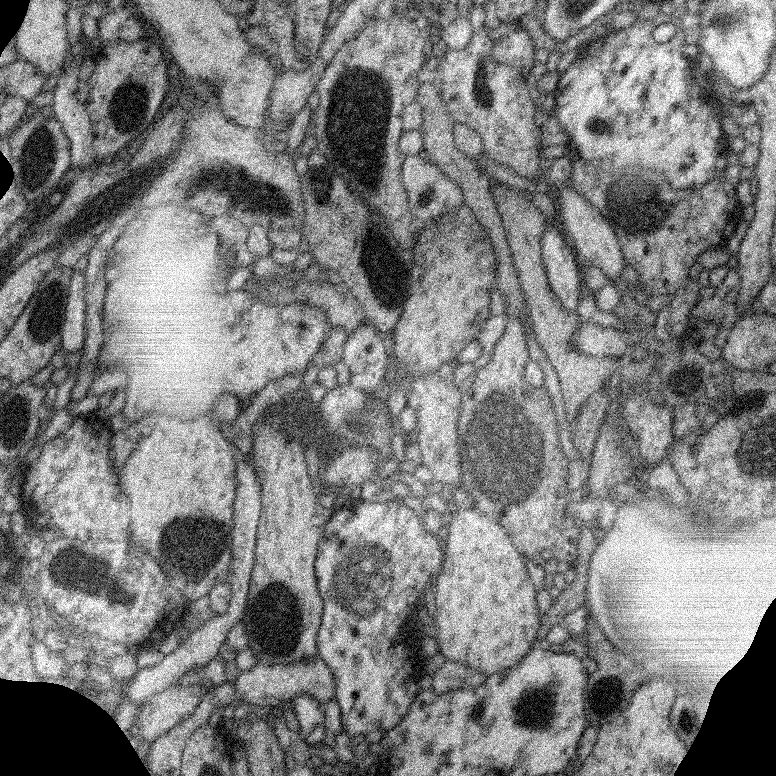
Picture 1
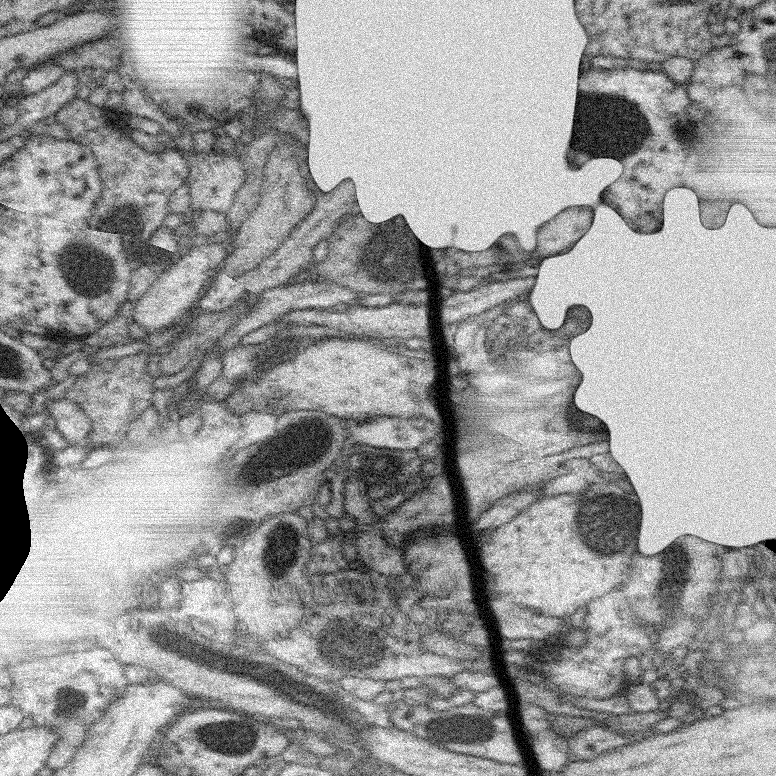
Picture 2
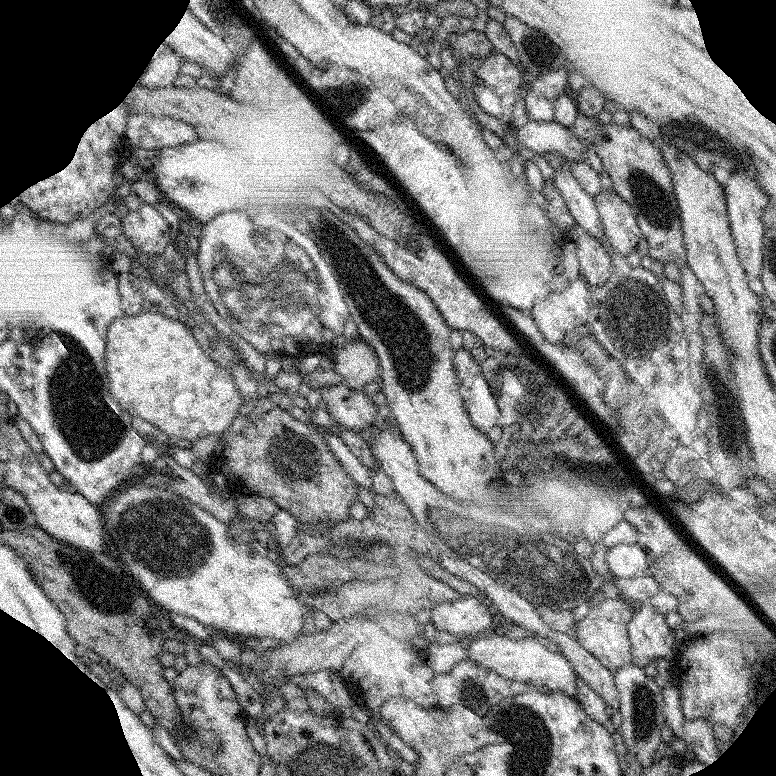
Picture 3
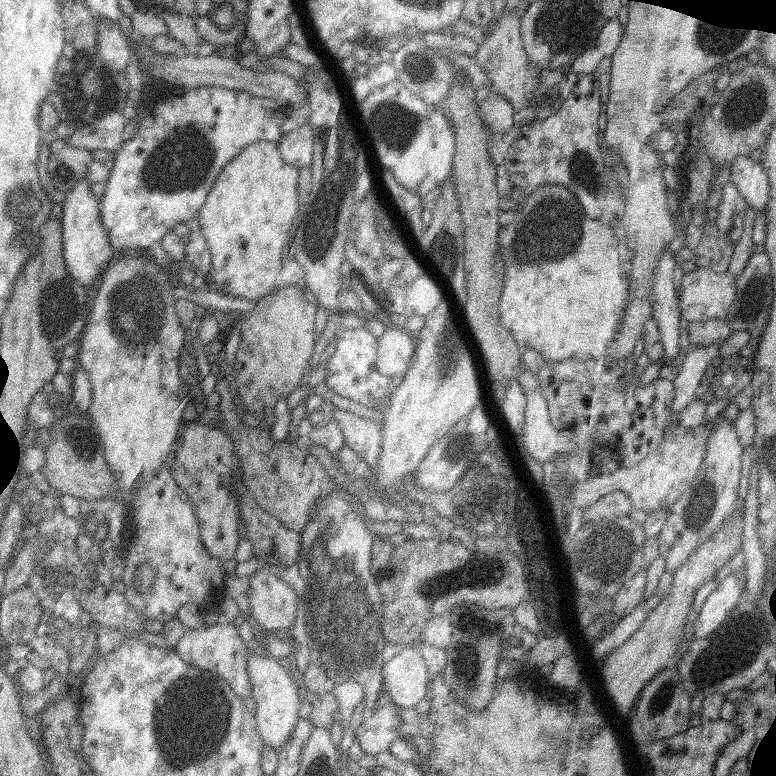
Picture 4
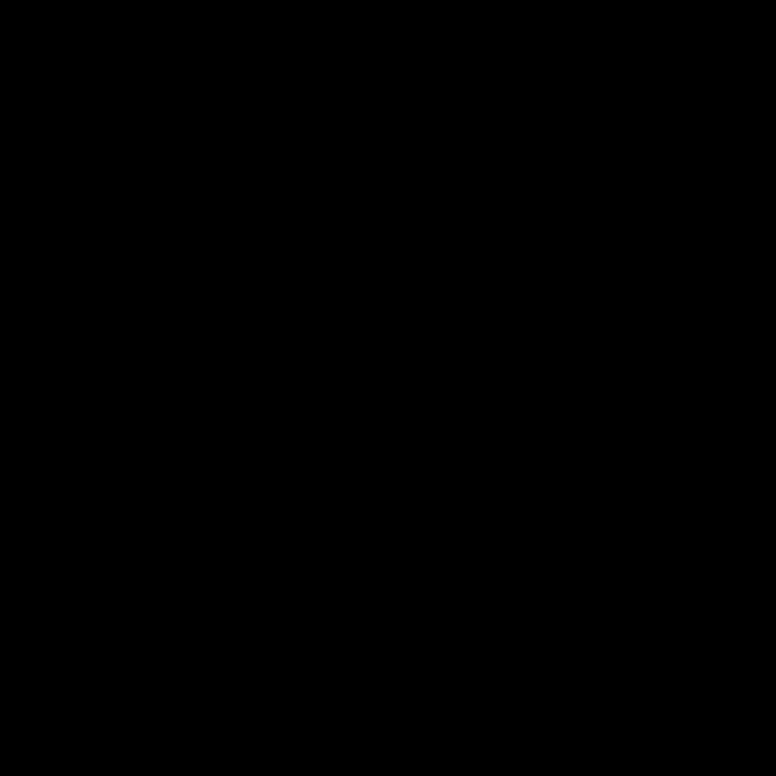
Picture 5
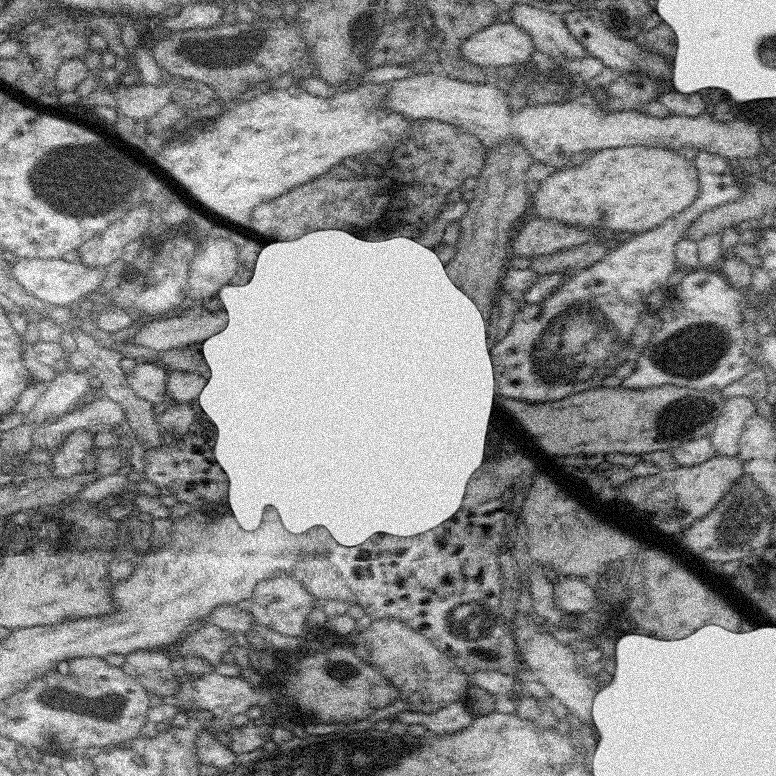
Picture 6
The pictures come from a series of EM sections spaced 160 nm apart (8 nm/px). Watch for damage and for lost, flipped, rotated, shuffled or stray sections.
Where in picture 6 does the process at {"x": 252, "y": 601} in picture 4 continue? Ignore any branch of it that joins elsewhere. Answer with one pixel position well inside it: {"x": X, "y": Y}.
{"x": 211, "y": 270}

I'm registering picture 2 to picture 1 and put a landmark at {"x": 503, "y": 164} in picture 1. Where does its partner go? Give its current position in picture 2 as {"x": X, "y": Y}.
{"x": 163, "y": 366}

